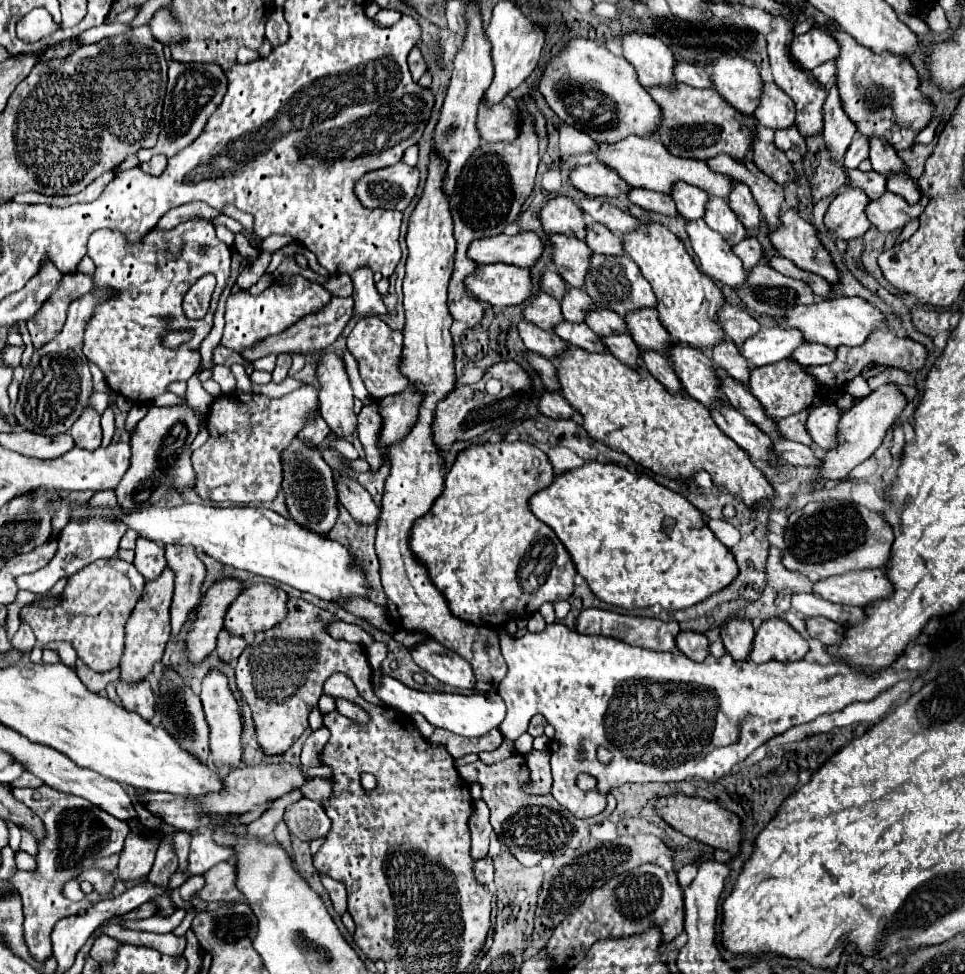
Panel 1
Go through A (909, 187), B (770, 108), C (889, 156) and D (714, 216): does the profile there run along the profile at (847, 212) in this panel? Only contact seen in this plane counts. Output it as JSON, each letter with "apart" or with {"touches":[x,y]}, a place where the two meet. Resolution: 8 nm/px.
{"A":"apart","B":"apart","C":"apart","D":"apart"}

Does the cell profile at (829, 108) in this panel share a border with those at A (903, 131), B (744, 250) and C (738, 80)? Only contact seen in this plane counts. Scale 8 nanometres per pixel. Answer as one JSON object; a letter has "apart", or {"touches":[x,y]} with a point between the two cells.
{"A":{"touches":[844,108]},"B":"apart","C":"apart"}

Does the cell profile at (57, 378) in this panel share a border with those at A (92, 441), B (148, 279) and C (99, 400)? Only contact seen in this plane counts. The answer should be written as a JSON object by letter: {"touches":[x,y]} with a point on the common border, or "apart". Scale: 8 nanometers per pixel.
{"A":{"touches":[76,419]},"B":{"touches":[92,316]},"C":{"touches":[89,399]}}

